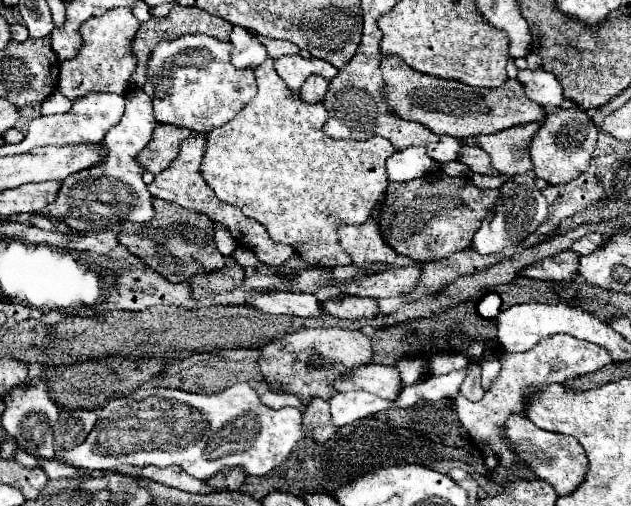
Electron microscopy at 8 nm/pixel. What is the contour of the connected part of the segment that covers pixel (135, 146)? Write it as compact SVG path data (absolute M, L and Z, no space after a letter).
M132 89L126 93L126 111L122 115L122 121L114 125L102 145L106 149L106 157L102 163L88 167L84 171L78 171L76 175L68 175L68 179L62 181L60 191L56 199L46 207L46 213L38 211L34 215L56 219L58 223L68 225L72 231L80 233L96 233L116 223L102 223L92 219L128 219L136 223L150 221L154 215L152 209L152 195L146 189L142 176L144 169L136 163L136 155L146 147L146 143L152 137L152 129L156 127L154 113L152 113L152 99L142 89Z

